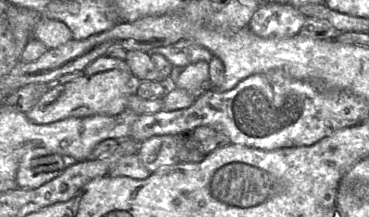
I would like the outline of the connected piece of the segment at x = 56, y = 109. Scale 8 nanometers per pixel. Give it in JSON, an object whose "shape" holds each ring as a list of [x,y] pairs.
{"shape":[[[107,70],[93,75],[82,75],[67,83],[57,80],[26,114],[35,124],[50,124],[70,117],[83,118],[93,115],[113,116],[123,112],[127,99],[136,94],[137,81],[130,72]]]}

